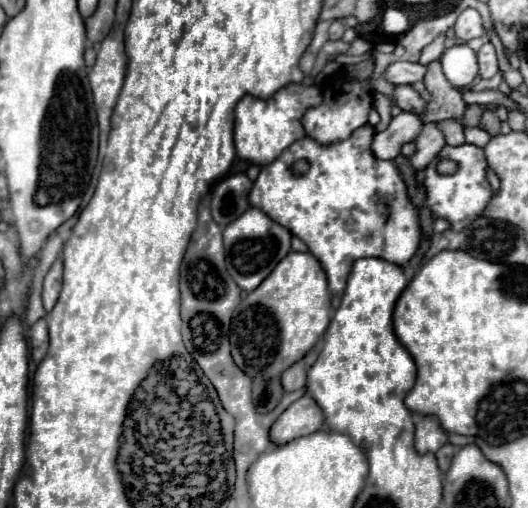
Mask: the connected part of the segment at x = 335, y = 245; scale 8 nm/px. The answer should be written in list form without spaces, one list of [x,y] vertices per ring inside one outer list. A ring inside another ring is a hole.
[[[370,123],[356,129],[346,141],[334,143],[330,147],[318,145],[314,139],[304,137],[292,143],[274,163],[266,165],[249,194],[250,207],[262,209],[270,219],[282,223],[292,235],[300,237],[310,253],[320,261],[322,269],[328,277],[328,287],[334,295],[342,295],[346,287],[346,277],[352,269],[352,263],[360,257],[380,257],[392,261],[396,265],[406,265],[410,257],[416,253],[420,245],[420,217],[418,207],[410,201],[406,183],[400,175],[400,169],[394,161],[384,161],[374,157],[370,151],[370,143],[374,139],[374,127]],[[294,159],[308,159],[310,169],[294,177],[290,173],[290,165]]]

